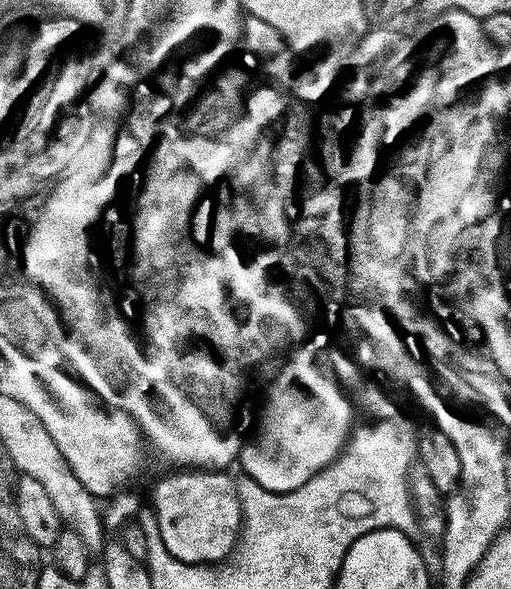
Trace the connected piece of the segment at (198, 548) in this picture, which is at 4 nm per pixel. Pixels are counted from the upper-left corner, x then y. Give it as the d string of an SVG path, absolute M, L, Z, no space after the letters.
M177 469L172 472L174 475L165 475L161 480L158 481L157 484L153 487L153 515L152 518L155 520L157 528L159 529L159 537L163 541L163 545L167 549L167 553L171 553L171 557L175 557L179 561L183 561L184 563L194 563L196 565L217 565L222 561L228 559L229 554L232 553L233 548L237 546L237 536L241 534L241 498L237 495L237 485L236 482L231 478L228 479L228 474L219 472L219 471L198 471L196 469Z

